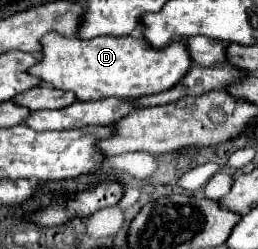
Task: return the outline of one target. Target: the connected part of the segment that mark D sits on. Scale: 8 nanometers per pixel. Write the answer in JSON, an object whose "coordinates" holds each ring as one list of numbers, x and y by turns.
{"coordinates":[[49,33,41,39,41,59,35,67,27,69,33,77,39,77,43,83,49,83,53,89,59,91,73,91,77,101,95,101,105,97,117,99,137,99,143,95,153,95,171,89,177,81,189,71,191,57,183,43,171,43,167,49,155,49,143,37,93,37,93,39,77,39,77,37,63,37,59,33]]}

